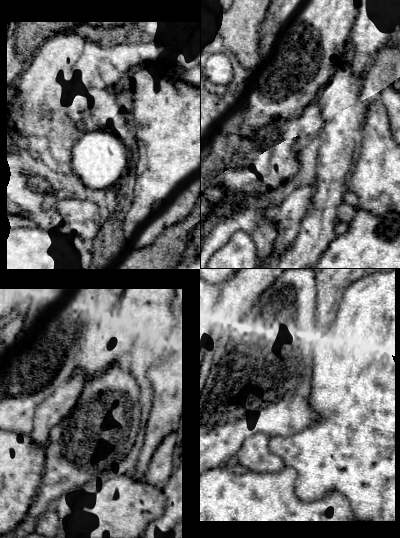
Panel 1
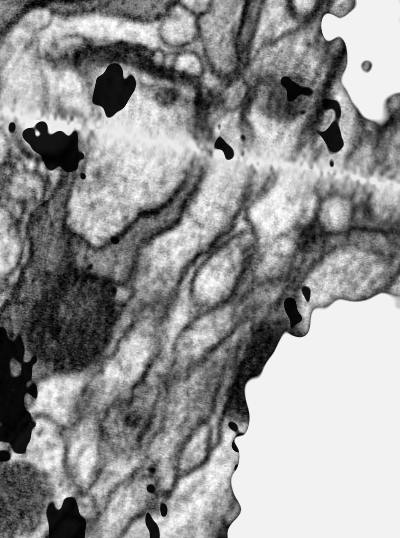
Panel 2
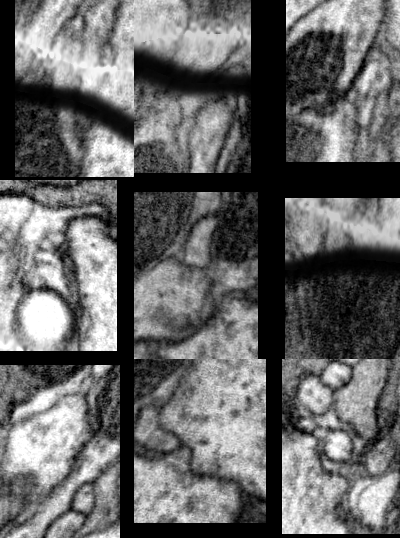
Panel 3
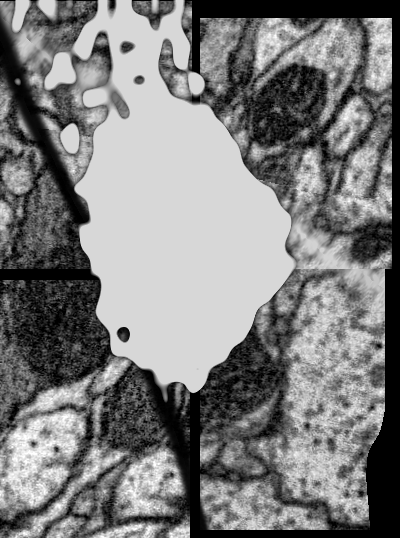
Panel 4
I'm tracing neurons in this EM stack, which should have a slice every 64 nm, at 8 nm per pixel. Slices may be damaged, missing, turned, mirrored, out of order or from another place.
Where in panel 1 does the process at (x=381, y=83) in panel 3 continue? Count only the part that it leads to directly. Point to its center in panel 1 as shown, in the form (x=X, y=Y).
(x=338, y=96)

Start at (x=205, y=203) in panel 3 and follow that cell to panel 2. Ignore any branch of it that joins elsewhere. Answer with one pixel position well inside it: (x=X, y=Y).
(x=187, y=399)

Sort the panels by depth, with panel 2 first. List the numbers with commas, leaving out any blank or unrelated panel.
2, 1, 4, 3

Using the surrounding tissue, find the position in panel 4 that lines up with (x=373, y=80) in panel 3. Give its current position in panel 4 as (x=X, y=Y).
(x=354, y=114)

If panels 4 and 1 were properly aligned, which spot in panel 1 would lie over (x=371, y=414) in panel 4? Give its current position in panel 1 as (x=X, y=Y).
(x=389, y=409)

